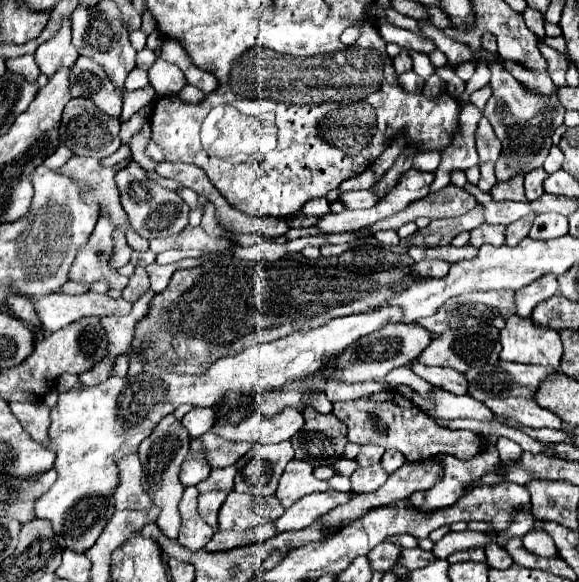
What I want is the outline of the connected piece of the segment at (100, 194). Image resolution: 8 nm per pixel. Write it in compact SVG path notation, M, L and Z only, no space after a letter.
M71 156L65 162L65 166L61 166L57 172L65 174L71 180L75 180L77 184L81 184L85 202L91 202L97 206L107 206L113 226L127 222L127 214L119 204L119 192L117 192L115 180L113 180L117 174L117 166L103 166L101 160L97 160L97 158Z

